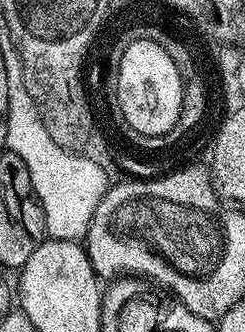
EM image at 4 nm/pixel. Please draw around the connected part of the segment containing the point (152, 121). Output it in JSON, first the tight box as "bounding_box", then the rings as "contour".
{"bounding_box":[118,40,183,137],"contour":[[[139,40],[124,50],[118,71],[119,108],[134,133],[154,137],[172,130],[179,121],[183,95],[179,69],[175,69],[175,61],[167,57],[167,49],[155,41]]]}

